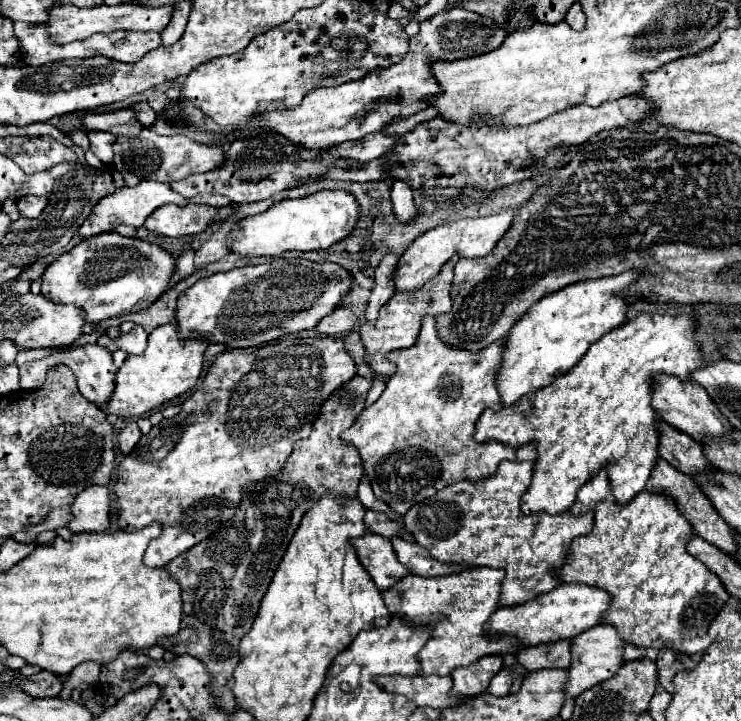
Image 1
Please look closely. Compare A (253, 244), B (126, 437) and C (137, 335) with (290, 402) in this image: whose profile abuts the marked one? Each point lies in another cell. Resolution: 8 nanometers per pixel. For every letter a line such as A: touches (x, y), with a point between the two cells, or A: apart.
A: apart
B: touches (134, 447)
C: apart

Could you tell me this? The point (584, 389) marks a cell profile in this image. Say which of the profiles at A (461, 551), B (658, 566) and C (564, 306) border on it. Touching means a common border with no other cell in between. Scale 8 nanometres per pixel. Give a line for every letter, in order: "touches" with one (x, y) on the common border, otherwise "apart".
A: touches (530, 483)
B: touches (588, 480)
C: touches (567, 370)

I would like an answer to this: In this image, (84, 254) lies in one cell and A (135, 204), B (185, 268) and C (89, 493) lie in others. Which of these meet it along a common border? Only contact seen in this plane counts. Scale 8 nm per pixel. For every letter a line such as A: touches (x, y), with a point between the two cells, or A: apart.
A: touches (100, 233)
B: touches (172, 274)
C: apart

